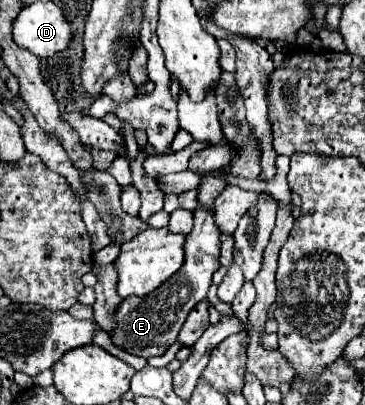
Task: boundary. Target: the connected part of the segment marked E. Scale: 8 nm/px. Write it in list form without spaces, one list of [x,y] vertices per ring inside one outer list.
[[[205,176],[199,186],[201,196],[201,208],[195,210],[195,226],[187,234],[185,240],[185,262],[179,272],[175,272],[165,284],[161,284],[157,290],[153,290],[149,296],[129,296],[123,300],[119,310],[115,312],[117,330],[111,336],[113,344],[127,350],[129,354],[151,358],[151,356],[163,356],[165,350],[177,340],[177,334],[187,318],[187,314],[193,310],[193,306],[201,300],[205,300],[207,290],[211,286],[211,276],[219,268],[219,228],[215,224],[215,212],[213,202],[219,196],[219,192],[227,186],[227,182],[221,176]]]

